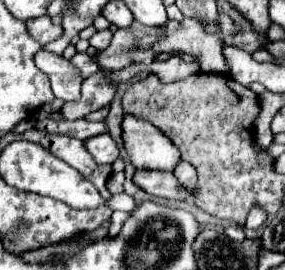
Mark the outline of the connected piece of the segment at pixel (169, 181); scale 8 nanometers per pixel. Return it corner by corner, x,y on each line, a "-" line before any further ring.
136,170
134,182
144,188
152,196
170,198
170,200
186,200
188,188
178,182
174,172
162,172
162,170

